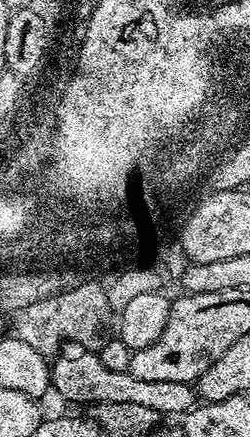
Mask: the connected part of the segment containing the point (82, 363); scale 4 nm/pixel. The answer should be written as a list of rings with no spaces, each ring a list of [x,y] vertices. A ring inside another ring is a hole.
[[[76,351],[73,357],[60,355],[51,362],[53,390],[57,389],[68,401],[76,405],[101,405],[102,403],[139,403],[141,407],[150,407],[158,415],[177,413],[183,415],[198,404],[198,394],[189,383],[149,383],[147,379],[134,379],[134,375],[122,371],[110,371],[102,363],[99,352]]]

